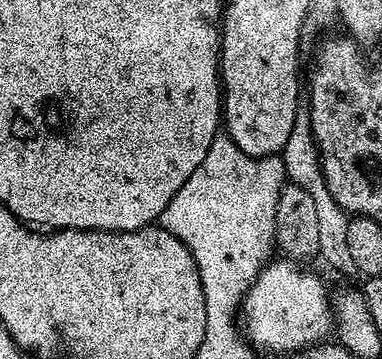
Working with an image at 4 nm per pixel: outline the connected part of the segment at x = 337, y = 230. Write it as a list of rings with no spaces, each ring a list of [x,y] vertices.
[[[301,110],[295,117],[293,130],[287,134],[286,144],[280,151],[279,157],[286,170],[286,179],[292,185],[299,186],[309,193],[309,197],[316,207],[320,259],[323,258],[328,266],[337,273],[347,278],[356,277],[359,274],[359,269],[353,261],[353,256],[350,255],[349,244],[346,243],[349,216],[333,200],[328,186],[324,182],[323,170],[320,168],[319,150],[316,148],[315,137],[312,135],[310,115],[306,111]]]

